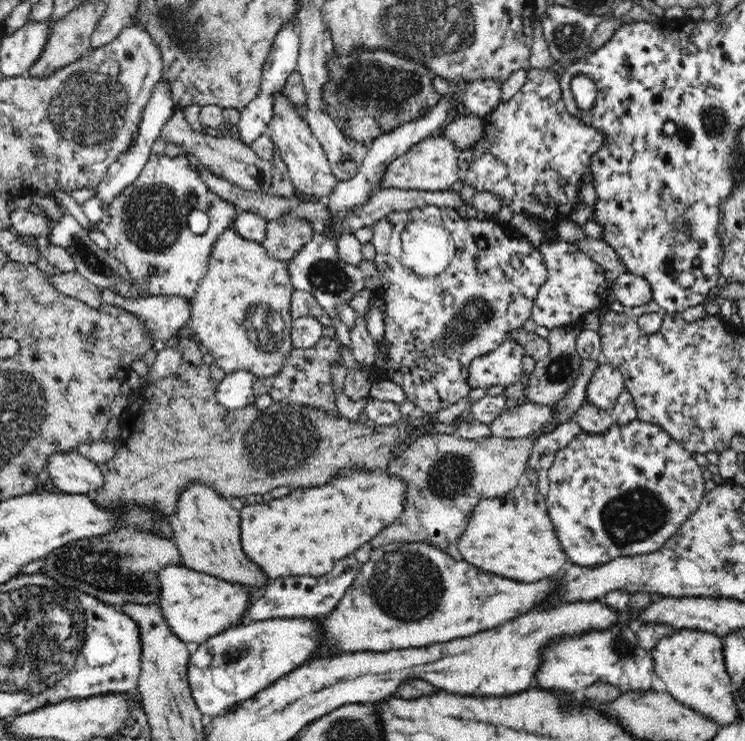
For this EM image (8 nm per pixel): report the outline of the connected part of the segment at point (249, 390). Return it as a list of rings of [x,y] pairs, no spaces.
[[[240,369],[228,373],[218,384],[216,399],[227,409],[242,409],[253,394],[253,386],[259,378],[254,373]]]

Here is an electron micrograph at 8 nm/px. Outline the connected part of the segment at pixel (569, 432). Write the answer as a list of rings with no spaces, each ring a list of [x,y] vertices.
[[[575,418],[568,419],[562,424],[558,424],[556,428],[551,431],[546,431],[538,435],[532,441],[532,450],[528,455],[528,460],[525,464],[525,472],[537,472],[540,467],[540,460],[542,456],[548,454],[556,454],[558,450],[564,450],[576,435],[581,433],[580,425]]]

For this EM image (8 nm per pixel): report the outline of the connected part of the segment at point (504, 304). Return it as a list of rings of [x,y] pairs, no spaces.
[[[432,205],[414,208],[413,210],[396,211],[384,216],[382,220],[375,224],[371,243],[376,250],[377,272],[382,282],[380,289],[375,290],[375,294],[388,302],[387,313],[383,316],[385,337],[387,338],[387,344],[389,344],[389,354],[385,356],[385,354],[380,354],[377,351],[377,360],[379,362],[372,370],[364,368],[364,371],[368,372],[370,382],[380,380],[383,377],[391,378],[394,382],[397,382],[407,393],[408,400],[414,402],[425,413],[438,412],[440,409],[458,402],[460,398],[464,398],[468,394],[470,388],[466,386],[465,378],[472,360],[496,350],[507,340],[510,332],[515,328],[522,327],[524,322],[532,316],[532,308],[537,292],[547,277],[544,257],[540,253],[539,245],[534,245],[522,233],[517,232],[506,224],[500,223],[498,220],[492,220],[484,216],[462,220],[458,216],[456,209]]]

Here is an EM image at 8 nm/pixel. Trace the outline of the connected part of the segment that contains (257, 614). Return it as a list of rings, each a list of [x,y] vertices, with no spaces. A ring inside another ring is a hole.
[[[354,554],[342,558],[335,564],[334,570],[314,578],[312,576],[288,576],[288,578],[278,578],[262,600],[255,602],[248,608],[245,617],[245,625],[254,621],[264,621],[269,619],[310,619],[316,620],[328,614],[338,605],[352,587],[354,581],[360,573],[361,566],[357,562]]]

